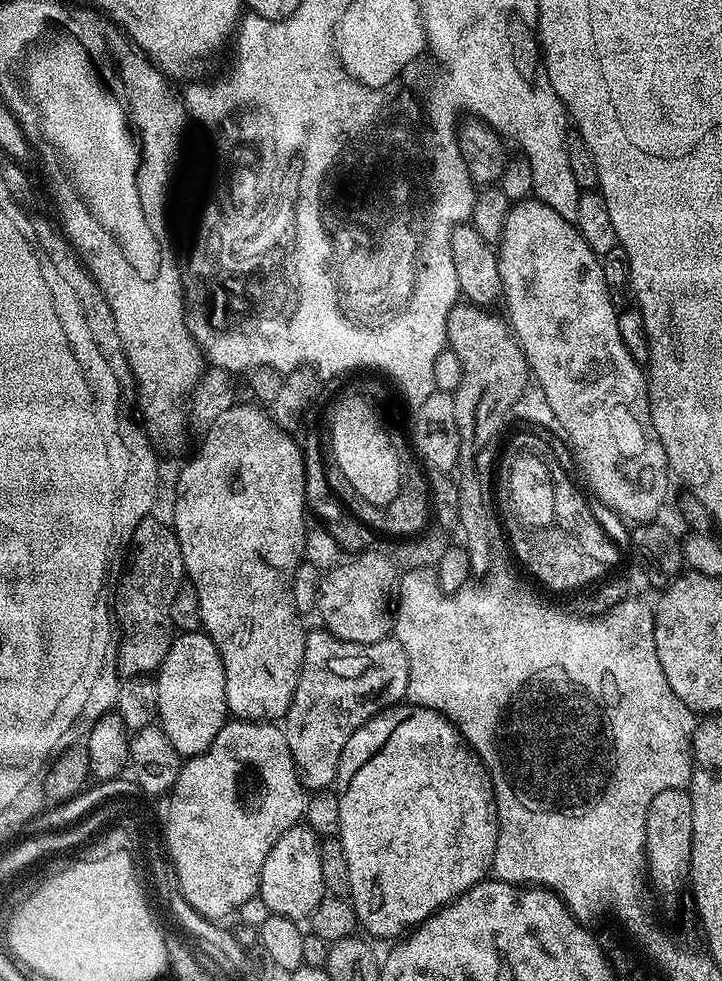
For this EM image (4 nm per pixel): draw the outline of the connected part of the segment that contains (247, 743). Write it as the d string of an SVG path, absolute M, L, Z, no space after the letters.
M229 719L218 730L214 742L202 754L187 757L181 763L180 773L176 779L176 784L172 788L176 791L175 798L169 798L172 801L172 820L169 825L169 839L171 845L167 849L168 856L172 858L172 864L176 867L176 880L180 883L180 892L184 895L184 900L200 916L205 916L208 920L220 920L223 916L239 913L242 902L246 902L251 896L257 895L260 887L260 871L266 862L266 854L296 824L301 823L306 807L306 789L300 782L300 776L296 772L296 763L290 754L290 746L286 742L286 734L283 727L276 722L261 722L258 720L238 720Z

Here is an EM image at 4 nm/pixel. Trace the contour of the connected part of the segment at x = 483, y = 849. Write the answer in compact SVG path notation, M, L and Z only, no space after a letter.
M401 702L392 705L391 708L385 708L384 711L378 713L376 716L371 716L365 724L358 730L354 730L354 734L350 734L350 742L346 742L346 746L342 750L342 758L338 762L338 774L336 775L336 782L334 791L338 798L338 811L341 814L342 822L340 823L339 840L346 850L346 866L350 866L350 890L352 905L356 907L356 918L361 929L364 928L369 932L367 935L372 936L396 936L392 938L400 938L405 935L406 930L411 929L413 926L422 923L428 916L434 915L439 908L443 908L445 904L449 904L451 900L457 900L462 893L470 890L479 884L481 880L485 879L491 873L492 863L494 862L494 850L498 842L498 814L496 813L496 795L492 789L492 780L488 777L488 771L485 770L484 764L478 759L472 747L464 741L464 737L459 735L456 728L450 723L447 718L440 712L435 712L429 708L424 708L421 704L413 704L411 702Z

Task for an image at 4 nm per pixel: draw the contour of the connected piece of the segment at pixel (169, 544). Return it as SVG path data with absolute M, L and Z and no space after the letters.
M140 524L140 532L136 532L136 564L132 564L132 572L128 572L128 580L124 580L124 588L120 588L120 620L124 620L124 648L116 648L116 669L121 677L146 676L155 673L162 666L173 640L168 636L168 604L172 604L172 592L176 592L176 580L180 578L182 550L178 546L175 531L164 532L160 524Z

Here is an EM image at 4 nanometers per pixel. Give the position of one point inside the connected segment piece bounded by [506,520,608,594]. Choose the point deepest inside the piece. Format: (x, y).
(554, 555)

